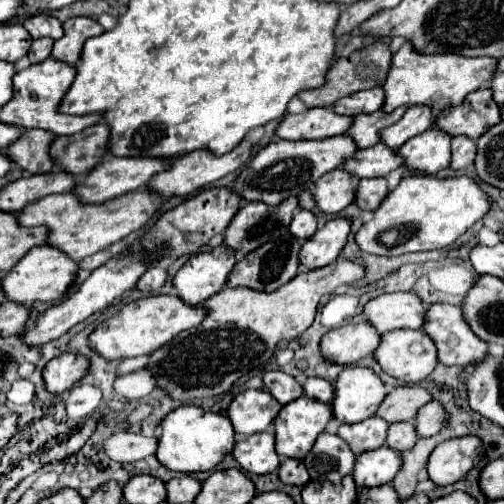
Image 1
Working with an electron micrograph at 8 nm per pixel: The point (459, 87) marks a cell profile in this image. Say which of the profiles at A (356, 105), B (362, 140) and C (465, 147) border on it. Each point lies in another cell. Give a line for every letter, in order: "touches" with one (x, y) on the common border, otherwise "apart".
A: touches (384, 97)
B: touches (393, 110)
C: apart

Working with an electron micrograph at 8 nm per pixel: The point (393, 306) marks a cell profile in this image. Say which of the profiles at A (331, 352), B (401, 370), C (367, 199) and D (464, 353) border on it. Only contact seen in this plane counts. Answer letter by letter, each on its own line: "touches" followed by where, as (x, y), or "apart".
A: touches (373, 325)
B: touches (402, 328)
C: apart
D: touches (424, 317)

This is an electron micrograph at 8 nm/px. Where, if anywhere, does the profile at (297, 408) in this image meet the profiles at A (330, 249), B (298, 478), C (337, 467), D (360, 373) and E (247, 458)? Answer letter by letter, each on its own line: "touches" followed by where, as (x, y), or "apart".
A: apart
B: touches (292, 457)
C: touches (313, 445)
D: touches (331, 410)
E: touches (275, 443)

